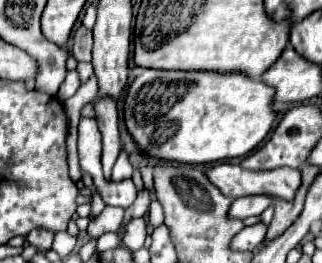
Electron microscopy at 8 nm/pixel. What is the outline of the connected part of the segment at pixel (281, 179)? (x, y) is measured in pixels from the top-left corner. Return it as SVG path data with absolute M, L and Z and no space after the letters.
M216 164L206 176L214 186L220 188L224 196L240 198L252 194L264 194L280 200L294 200L298 188L302 186L302 176L298 168L274 168L264 172L244 170L238 164Z

